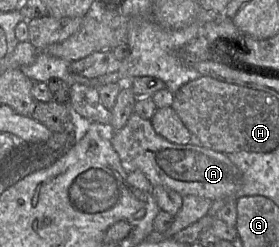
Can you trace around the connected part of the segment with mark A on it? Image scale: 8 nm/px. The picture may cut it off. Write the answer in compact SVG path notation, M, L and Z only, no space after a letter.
M135 112L126 125L115 133L112 147L126 173L139 170L152 186L168 187L182 197L193 195L212 201L233 200L241 188L241 171L227 155L203 146L171 143L155 132L151 121L141 118Z

